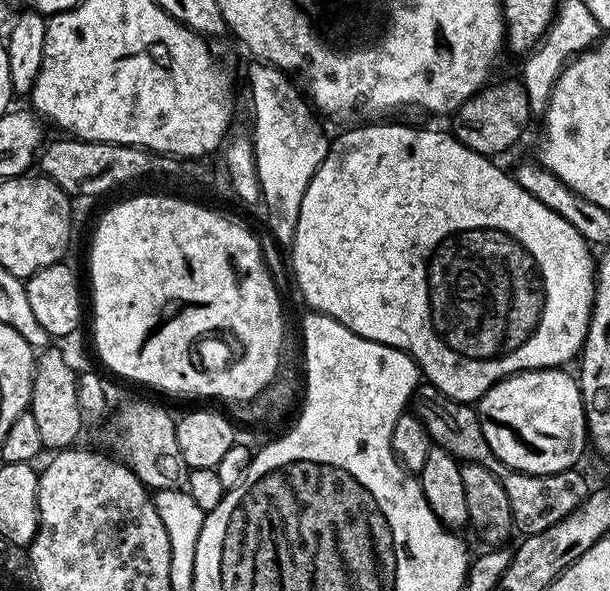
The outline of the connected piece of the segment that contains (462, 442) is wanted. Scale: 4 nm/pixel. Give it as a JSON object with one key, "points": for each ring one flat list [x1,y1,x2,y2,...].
{"points":[[424,382,416,389,414,411,416,417,426,426,435,447,446,450,461,462,486,466,486,470,490,470,490,474,494,474,498,482,506,486,506,494,510,498,512,522,517,533,533,536,542,530,550,530,550,526,562,522,574,510,578,510,588,497,590,485,580,470,535,476,506,466,506,462,502,462,492,453,490,442,486,442,486,434,482,434,479,411,472,404,451,400,432,384]]}

